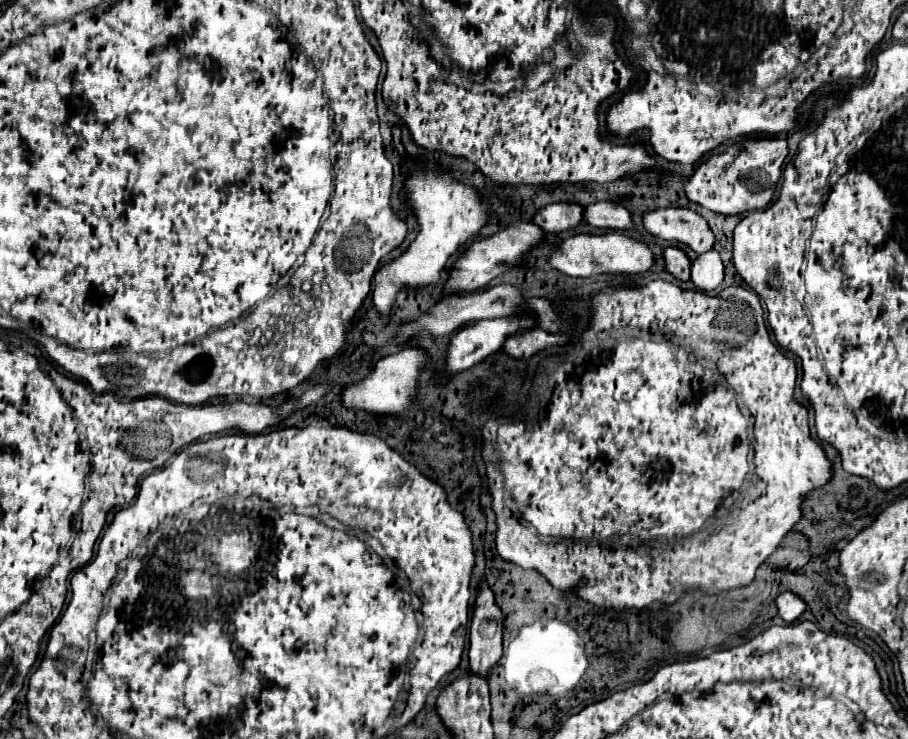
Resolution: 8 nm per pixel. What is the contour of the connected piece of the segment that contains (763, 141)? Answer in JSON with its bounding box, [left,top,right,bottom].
[685,138,787,214]

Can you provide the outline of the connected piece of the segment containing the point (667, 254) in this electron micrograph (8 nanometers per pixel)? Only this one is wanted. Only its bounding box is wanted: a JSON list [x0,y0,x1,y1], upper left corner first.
[663,246,691,280]

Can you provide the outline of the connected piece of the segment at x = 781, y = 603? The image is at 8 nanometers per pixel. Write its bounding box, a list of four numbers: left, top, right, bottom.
[775,592,805,622]

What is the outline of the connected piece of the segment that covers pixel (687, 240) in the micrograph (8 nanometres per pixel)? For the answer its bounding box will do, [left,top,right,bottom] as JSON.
[643,208,715,254]

